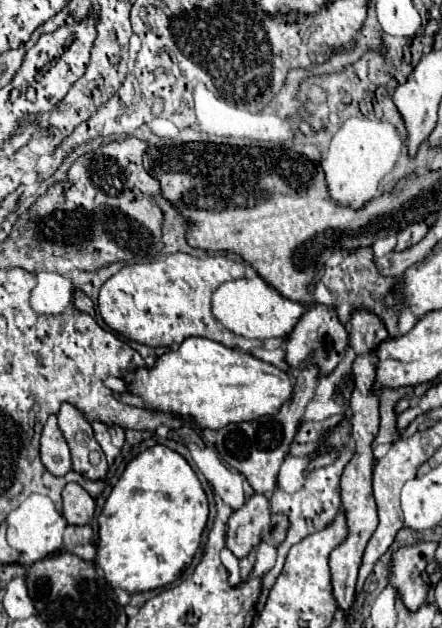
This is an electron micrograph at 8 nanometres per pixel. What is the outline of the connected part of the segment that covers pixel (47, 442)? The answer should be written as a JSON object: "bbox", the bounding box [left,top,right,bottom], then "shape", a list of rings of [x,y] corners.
{"bbox":[40,414,72,476],"shape":[[[50,414],[48,422],[44,424],[44,430],[42,430],[40,458],[42,458],[44,466],[48,468],[48,472],[52,472],[54,476],[64,476],[72,468],[70,450],[62,436],[62,430],[58,428],[54,414]]]}

